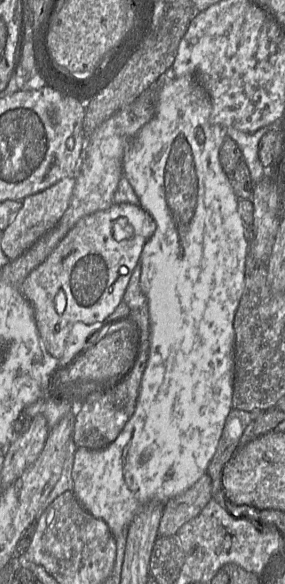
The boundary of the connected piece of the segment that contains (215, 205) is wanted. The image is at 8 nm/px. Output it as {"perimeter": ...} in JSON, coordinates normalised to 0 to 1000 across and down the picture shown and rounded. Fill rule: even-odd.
{"perimeter":[[[604,115],[575,127],[565,128],[547,142],[561,144],[561,156],[547,180],[547,192],[523,209],[516,209],[481,228],[481,231],[446,247],[446,255],[435,262],[432,271],[432,300],[449,307],[460,318],[467,320],[488,344],[491,353],[516,361],[540,375],[547,382],[547,394],[533,406],[509,416],[495,440],[495,469],[491,469],[491,488],[502,502],[509,503],[519,517],[519,534],[523,534],[523,551],[526,551],[526,599],[523,611],[512,632],[505,635],[498,654],[491,661],[488,678],[477,690],[477,699],[446,721],[439,731],[418,743],[418,747],[382,762],[354,769],[305,769],[305,767],[270,767],[260,783],[260,796],[253,805],[253,818],[260,827],[256,844],[267,848],[277,860],[288,866],[326,884],[368,892],[382,904],[389,906],[400,920],[407,914],[428,914],[432,908],[446,908],[449,901],[488,877],[488,873],[523,861],[582,861],[593,854],[642,844],[667,834],[674,834],[712,813],[726,810],[733,795],[761,771],[772,748],[793,723],[793,717],[818,700],[814,695],[814,680],[818,680],[818,658],[821,658],[821,632],[825,632],[825,567],[821,567],[821,543],[839,524],[839,517],[856,500],[860,493],[860,452],[863,442],[874,432],[874,414],[860,406],[860,387],[846,375],[846,370],[835,363],[835,337],[825,334],[818,322],[811,318],[804,301],[786,295],[772,272],[768,259],[782,245],[786,236],[793,235],[793,221],[772,214],[747,212],[737,207],[737,197],[744,192],[744,175],[733,161],[712,151],[712,147],[695,140],[681,130],[642,130],[614,132],[604,128]]]}

